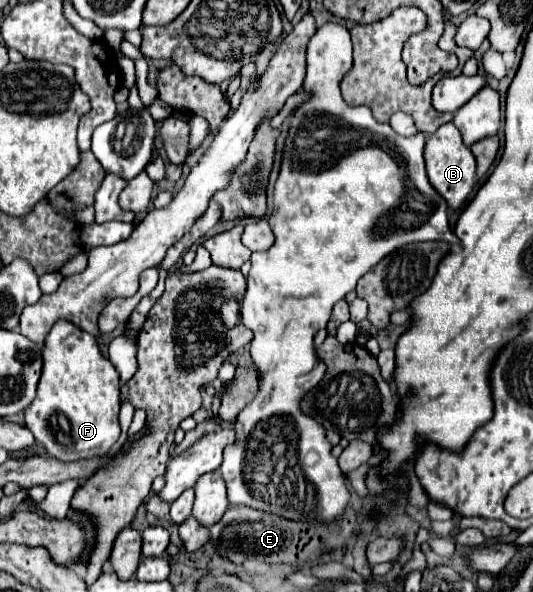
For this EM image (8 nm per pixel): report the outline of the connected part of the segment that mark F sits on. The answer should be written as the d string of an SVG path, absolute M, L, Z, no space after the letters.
M58 320L44 342L44 368L36 400L26 408L26 426L48 454L60 462L104 456L120 438L120 376L102 358L96 338Z

